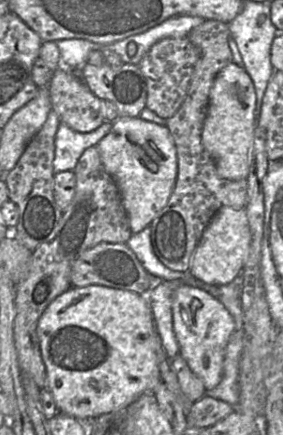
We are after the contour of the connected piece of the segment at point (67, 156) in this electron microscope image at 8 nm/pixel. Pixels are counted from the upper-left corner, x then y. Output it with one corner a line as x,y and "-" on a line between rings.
104,121
92,132
82,133
60,122
55,136
54,172
73,171
84,150
96,146
111,130
112,124
113,122

